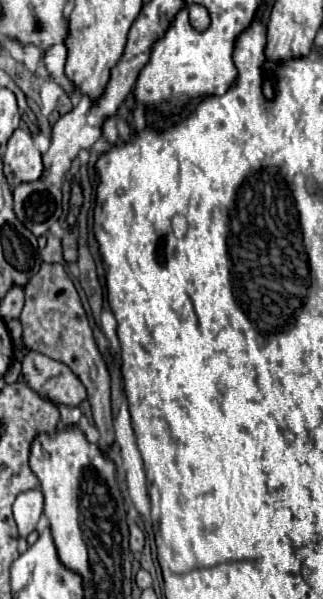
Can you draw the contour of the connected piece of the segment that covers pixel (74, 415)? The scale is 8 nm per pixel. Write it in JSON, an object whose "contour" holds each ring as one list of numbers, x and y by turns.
{"contour":[[59,406,61,412,61,426,77,426,81,418,79,408,69,408,69,406]]}

